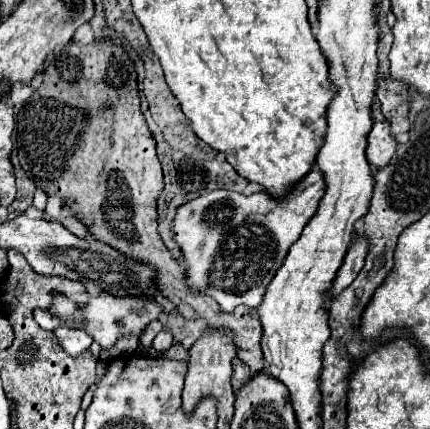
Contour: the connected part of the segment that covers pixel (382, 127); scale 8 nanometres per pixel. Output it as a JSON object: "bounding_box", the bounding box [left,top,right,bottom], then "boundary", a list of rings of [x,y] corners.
{"bounding_box":[366,99,396,167],"boundary":[[[374,99],[374,103],[372,103],[372,121],[374,121],[374,125],[368,133],[366,159],[374,167],[384,167],[384,163],[388,163],[388,159],[392,159],[392,155],[396,151],[396,141],[390,135],[390,125],[386,123],[386,119],[380,113],[378,99]]]}

